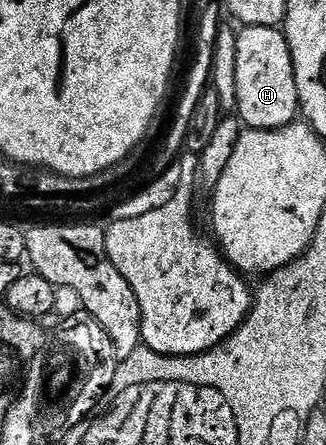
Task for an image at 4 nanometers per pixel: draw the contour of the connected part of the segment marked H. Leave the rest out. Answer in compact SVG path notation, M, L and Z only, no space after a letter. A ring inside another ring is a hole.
M246 25L236 40L236 115L248 129L283 128L298 115L299 95L288 42L279 28Z

